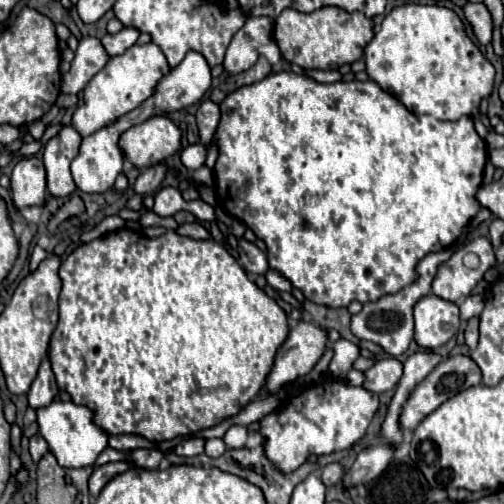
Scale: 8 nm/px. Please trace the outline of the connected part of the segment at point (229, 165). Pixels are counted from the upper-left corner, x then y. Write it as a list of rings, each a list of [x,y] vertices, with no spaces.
[[[277,72],[269,74],[261,82],[241,86],[231,92],[221,104],[221,122],[215,132],[215,144],[219,150],[213,174],[215,174],[215,194],[217,204],[237,220],[241,220],[249,230],[255,232],[259,240],[267,246],[267,258],[271,270],[277,270],[283,278],[291,282],[293,288],[301,290],[303,296],[321,306],[349,306],[353,300],[365,304],[381,298],[383,294],[395,294],[403,286],[415,282],[417,262],[431,252],[439,252],[455,244],[463,226],[469,224],[477,212],[479,204],[475,192],[483,180],[483,168],[487,162],[485,140],[477,136],[471,116],[463,116],[455,122],[443,122],[437,118],[417,118],[411,114],[395,96],[381,90],[375,82],[335,82],[321,84],[305,74]]]

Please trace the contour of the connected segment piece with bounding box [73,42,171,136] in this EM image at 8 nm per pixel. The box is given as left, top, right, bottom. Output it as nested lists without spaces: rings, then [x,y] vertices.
[[[153,42],[135,44],[119,56],[113,56],[103,70],[99,70],[83,90],[83,104],[73,114],[73,126],[81,136],[91,136],[103,126],[109,126],[119,116],[139,108],[147,98],[155,94],[155,88],[163,76],[169,74],[169,62],[161,48]]]

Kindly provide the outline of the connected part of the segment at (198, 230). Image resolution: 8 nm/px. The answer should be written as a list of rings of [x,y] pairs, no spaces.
[[[198,222],[185,223],[177,226],[177,234],[190,238],[211,238],[210,233]]]

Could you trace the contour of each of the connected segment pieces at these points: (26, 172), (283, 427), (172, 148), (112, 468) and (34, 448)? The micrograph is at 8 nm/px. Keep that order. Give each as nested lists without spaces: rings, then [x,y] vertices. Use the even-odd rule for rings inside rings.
[[[27,158],[15,164],[11,174],[11,196],[17,210],[45,204],[47,174],[39,158]]]
[[[343,380],[315,382],[289,402],[291,404],[285,408],[275,410],[261,420],[265,456],[281,474],[295,472],[309,460],[309,456],[351,448],[365,434],[373,414],[379,408],[379,396],[375,392],[369,392],[363,386],[349,386]]]
[[[151,116],[149,120],[129,128],[119,138],[119,148],[135,168],[147,168],[163,162],[179,150],[181,130],[165,116]]]
[[[109,462],[109,464],[103,464],[103,466],[97,466],[89,478],[89,492],[91,494],[99,494],[101,488],[117,474],[129,470],[133,464],[131,462]]]
[[[39,432],[29,440],[29,452],[35,462],[39,462],[39,458],[47,452],[47,442],[43,442],[43,436]]]

